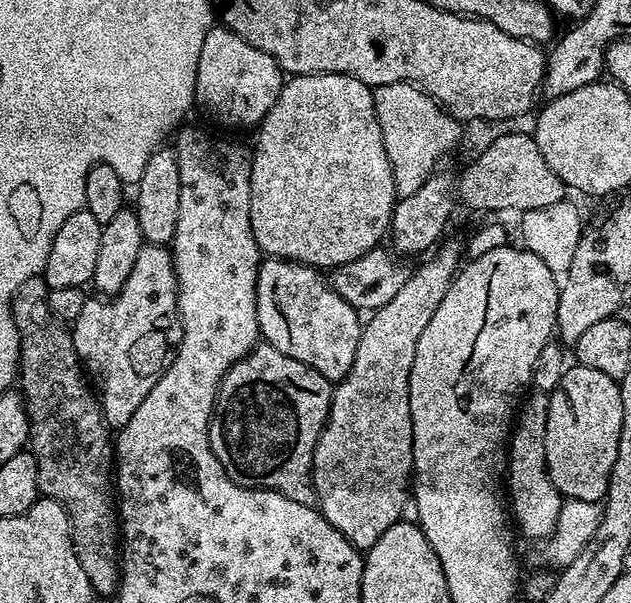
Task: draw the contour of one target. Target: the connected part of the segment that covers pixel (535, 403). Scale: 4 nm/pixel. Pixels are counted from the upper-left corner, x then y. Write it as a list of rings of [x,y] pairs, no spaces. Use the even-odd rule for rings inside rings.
[[[530,392],[516,414],[507,446],[507,505],[519,533],[521,528],[523,536],[530,537],[533,541],[539,540],[538,542],[548,539],[555,531],[563,500],[555,483],[551,483],[551,475],[547,467],[545,440],[547,439],[548,410],[549,394]]]

